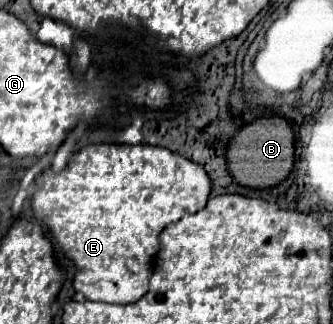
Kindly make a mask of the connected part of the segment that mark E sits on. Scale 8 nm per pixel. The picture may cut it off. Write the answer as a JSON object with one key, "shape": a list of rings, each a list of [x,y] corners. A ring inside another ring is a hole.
{"shape":[[[95,144],[95,146],[85,146],[83,150],[79,150],[77,154],[73,154],[69,166],[59,172],[59,174],[51,174],[49,170],[41,176],[43,180],[43,186],[33,194],[33,212],[37,216],[37,220],[43,220],[49,230],[53,232],[55,236],[55,242],[61,246],[63,254],[71,260],[71,262],[77,262],[77,274],[75,274],[75,280],[73,280],[73,288],[75,288],[75,294],[71,300],[77,300],[83,302],[85,300],[91,300],[94,302],[109,302],[109,304],[131,304],[131,302],[137,302],[143,294],[147,294],[149,290],[149,284],[151,284],[151,276],[153,276],[153,266],[155,266],[155,258],[157,258],[157,252],[159,252],[159,236],[161,232],[165,230],[165,226],[169,226],[171,222],[177,222],[179,218],[183,218],[185,214],[195,214],[199,210],[203,210],[203,206],[207,204],[209,200],[209,194],[211,194],[211,180],[207,176],[207,172],[203,170],[203,166],[199,164],[193,164],[189,162],[187,158],[179,156],[179,154],[173,154],[169,152],[167,148],[159,148],[159,146],[129,146],[129,144]]]}

